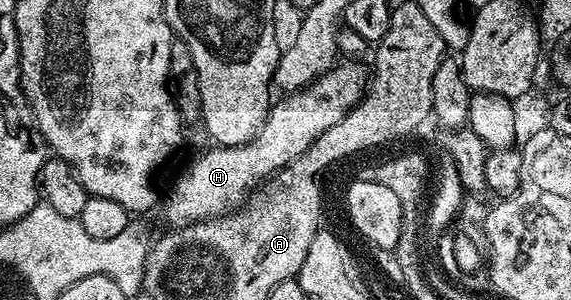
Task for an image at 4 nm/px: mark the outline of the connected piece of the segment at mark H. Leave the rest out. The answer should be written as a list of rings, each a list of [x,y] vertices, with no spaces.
[[[356,59],[337,60],[307,89],[285,96],[285,101],[277,105],[275,102],[253,141],[244,145],[211,147],[197,161],[190,162],[184,174],[173,183],[168,202],[164,205],[164,217],[169,226],[193,225],[195,221],[207,221],[209,217],[227,214],[237,197],[242,196],[244,189],[250,188],[259,177],[271,177],[306,152],[325,131],[347,117],[349,111],[362,100],[370,73],[360,64]]]

